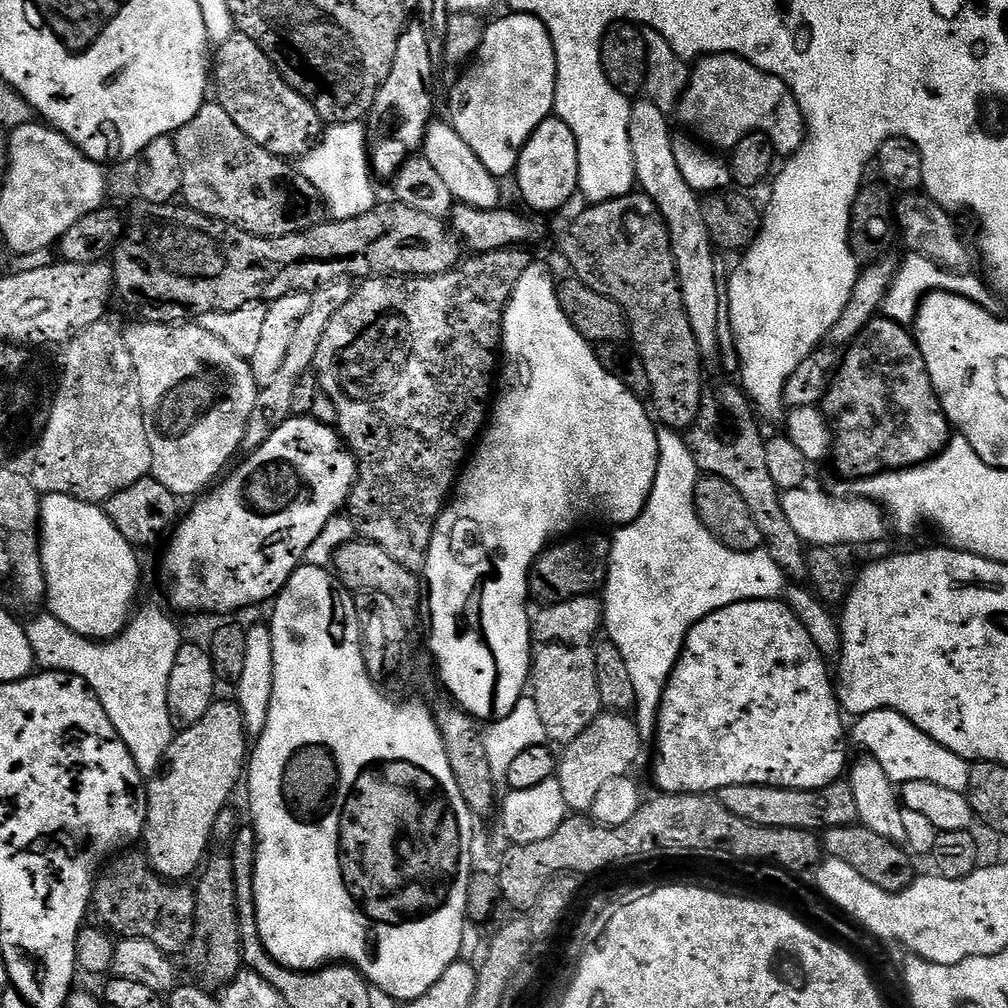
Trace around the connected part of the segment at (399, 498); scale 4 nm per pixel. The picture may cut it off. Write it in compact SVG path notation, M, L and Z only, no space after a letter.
M517 246L472 254L461 259L460 263L450 271L437 276L365 279L361 283L364 285L353 291L350 302L346 302L346 306L342 306L342 310L338 310L334 318L330 318L330 326L326 326L322 334L322 342L318 342L318 354L314 365L318 388L323 395L324 392L328 395L328 400L336 411L338 420L336 424L343 443L356 457L356 482L352 486L352 493L348 496L346 505L346 513L348 512L353 526L356 527L355 535L361 540L369 540L371 544L382 546L382 550L386 550L390 558L394 558L399 565L414 573L423 573L436 519L440 517L440 513L444 511L450 499L458 473L465 463L466 453L477 443L489 419L490 401L494 396L494 377L498 372L498 357L502 352L504 312L508 308L513 290L518 286L518 278L522 278L525 270L534 262L534 256L524 251L528 250Z

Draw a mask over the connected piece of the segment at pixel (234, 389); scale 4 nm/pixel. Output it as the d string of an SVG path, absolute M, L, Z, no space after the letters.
M199 322L135 323L129 328L125 327L123 334L130 358L134 358L134 370L142 398L146 438L150 442L152 455L150 475L178 498L199 497L233 463L232 455L241 451L246 422L250 422L250 414L254 414L254 402L260 393L251 363L245 357L236 356Z

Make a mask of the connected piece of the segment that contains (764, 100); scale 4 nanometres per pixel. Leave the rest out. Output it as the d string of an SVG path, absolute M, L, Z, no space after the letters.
M729 52L702 56L695 61L684 96L680 99L679 116L681 122L688 127L685 129L689 133L695 134L705 145L716 150L731 150L738 142L742 142L742 138L746 138L752 132L762 132L765 136L771 136L777 153L787 158L804 145L806 135L804 112L798 106L794 94L788 91L788 87L778 78L758 70L758 66Z

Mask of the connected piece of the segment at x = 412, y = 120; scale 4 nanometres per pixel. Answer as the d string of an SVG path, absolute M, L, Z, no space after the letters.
M419 22L409 23L398 40L394 66L386 82L378 90L372 110L366 117L368 158L377 177L395 177L410 157L423 149L424 136L429 124L434 120L432 96L428 93L427 82L424 81L432 76L432 64L434 58L430 54L426 30Z

